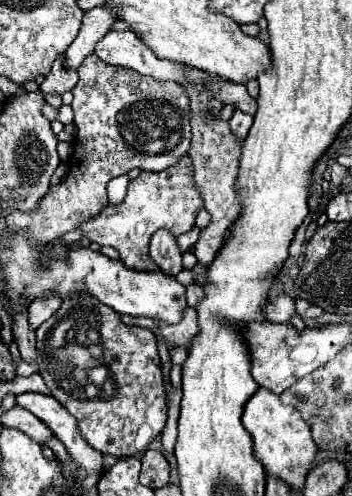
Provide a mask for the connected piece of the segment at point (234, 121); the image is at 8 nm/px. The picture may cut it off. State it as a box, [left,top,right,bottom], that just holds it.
[230,110,252,138]

